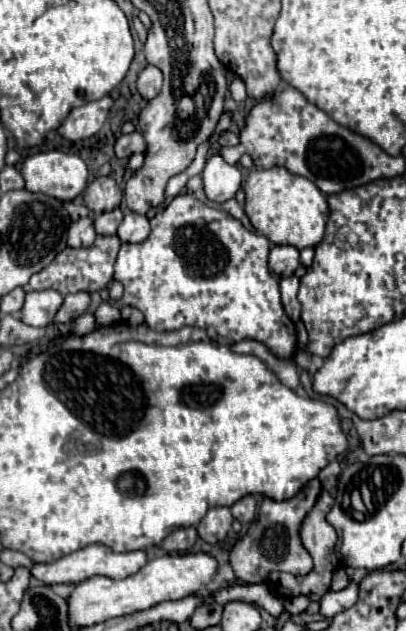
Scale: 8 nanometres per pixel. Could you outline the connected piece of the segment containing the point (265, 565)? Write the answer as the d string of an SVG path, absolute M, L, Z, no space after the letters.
M314 478L290 500L276 502L276 500L266 498L262 502L258 520L254 520L252 526L248 528L250 546L246 546L244 552L232 552L232 556L230 556L234 574L238 580L242 580L246 584L256 584L256 582L264 582L272 570L282 570L282 572L290 572L290 574L308 574L312 570L312 558L306 552L306 548L302 546L298 532L300 532L300 524L302 524L304 516L314 506L320 490L322 490L320 480Z

